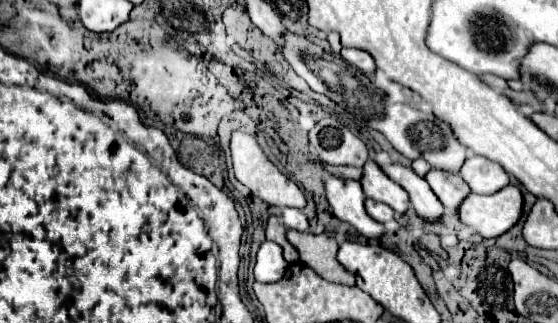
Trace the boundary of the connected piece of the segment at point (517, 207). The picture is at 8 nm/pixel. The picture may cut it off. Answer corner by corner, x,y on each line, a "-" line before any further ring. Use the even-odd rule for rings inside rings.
509,184
491,196
471,194
459,206
459,220
475,226
483,238
497,238
509,232
519,222
521,214
523,196
521,188
515,184

